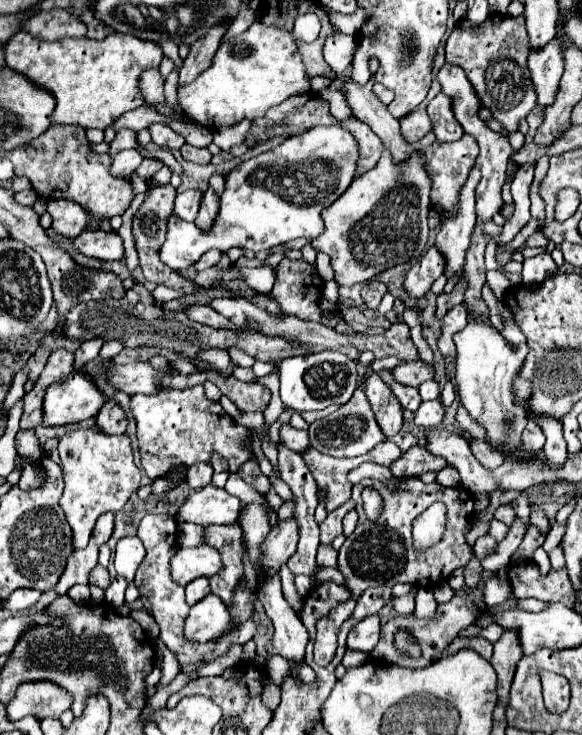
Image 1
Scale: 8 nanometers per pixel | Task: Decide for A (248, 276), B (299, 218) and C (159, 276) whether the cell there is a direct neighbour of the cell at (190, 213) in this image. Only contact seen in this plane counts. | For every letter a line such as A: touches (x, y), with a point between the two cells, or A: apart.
A: apart
B: touches (181, 218)
C: touches (174, 203)

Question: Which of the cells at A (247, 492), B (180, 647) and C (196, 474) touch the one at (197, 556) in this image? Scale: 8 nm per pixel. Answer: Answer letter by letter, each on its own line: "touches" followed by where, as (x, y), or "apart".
A: apart
B: touches (171, 572)
C: apart

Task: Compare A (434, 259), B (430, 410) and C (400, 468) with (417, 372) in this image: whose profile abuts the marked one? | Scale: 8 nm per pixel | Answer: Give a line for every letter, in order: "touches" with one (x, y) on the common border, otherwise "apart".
A: apart
B: apart
C: apart

